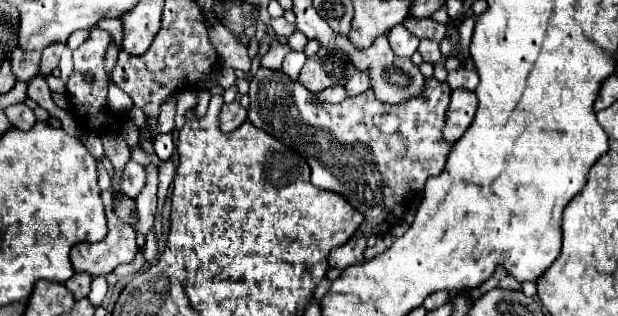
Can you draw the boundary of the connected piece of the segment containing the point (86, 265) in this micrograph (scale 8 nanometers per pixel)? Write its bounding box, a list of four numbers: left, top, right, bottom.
[70,191,138,275]

